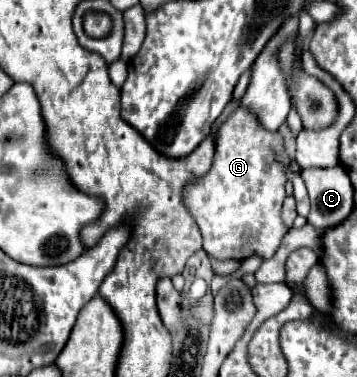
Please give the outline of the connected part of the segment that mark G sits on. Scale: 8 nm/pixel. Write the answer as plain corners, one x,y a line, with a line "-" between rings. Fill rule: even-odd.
239,107
219,127
215,143
217,143
217,151
215,151
213,167
203,177
191,179
181,193
185,207
193,215
203,235
203,249
219,261
229,261
229,259
245,261
255,255
261,259
269,259
277,251
283,235
289,231
289,227
281,219
281,205
285,199
285,181
287,181
281,165
289,163
287,155
283,153
281,135
265,131
257,123
257,119
249,115
249,111

